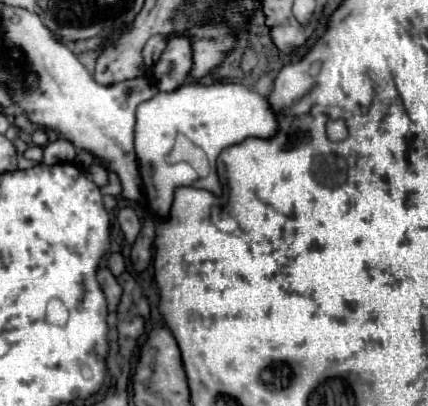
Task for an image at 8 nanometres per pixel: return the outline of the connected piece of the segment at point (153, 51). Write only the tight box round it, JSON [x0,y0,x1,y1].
[143,35,165,67]

